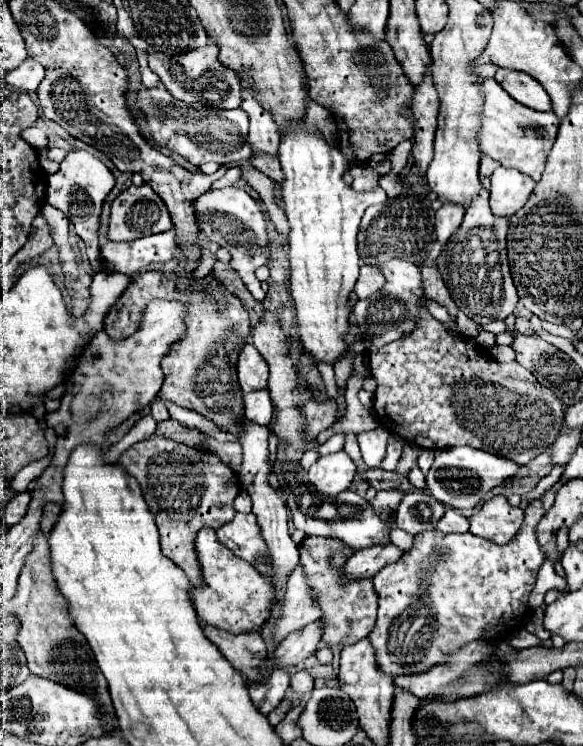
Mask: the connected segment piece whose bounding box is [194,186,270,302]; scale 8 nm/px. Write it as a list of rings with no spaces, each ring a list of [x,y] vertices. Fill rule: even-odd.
[[[228,186],[228,188],[218,188],[218,190],[208,190],[202,196],[194,200],[194,216],[200,232],[210,240],[216,242],[218,246],[224,246],[232,254],[232,266],[244,280],[246,288],[250,294],[262,302],[264,292],[260,288],[260,280],[254,276],[254,270],[262,264],[266,264],[266,258],[270,256],[268,246],[268,236],[266,236],[266,222],[262,216],[260,206],[238,186]]]

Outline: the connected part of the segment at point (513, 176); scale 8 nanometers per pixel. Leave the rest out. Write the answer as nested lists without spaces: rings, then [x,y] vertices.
[[[504,166],[494,170],[490,180],[490,208],[494,216],[500,218],[510,218],[512,214],[516,214],[526,204],[536,186],[536,182],[530,180],[530,176],[526,176],[524,172]]]

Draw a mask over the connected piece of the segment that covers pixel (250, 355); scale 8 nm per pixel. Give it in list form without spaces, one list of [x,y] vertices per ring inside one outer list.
[[[246,342],[238,354],[238,382],[242,392],[252,392],[258,388],[266,388],[268,382],[268,364],[262,354],[254,348],[252,342]]]

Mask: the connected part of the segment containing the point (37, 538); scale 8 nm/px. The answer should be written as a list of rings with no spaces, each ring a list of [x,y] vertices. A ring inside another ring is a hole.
[[[42,532],[34,534],[34,548],[24,560],[24,568],[18,578],[18,592],[10,600],[10,612],[14,612],[20,618],[20,630],[18,630],[18,642],[28,658],[28,668],[32,674],[54,680],[58,684],[70,686],[74,690],[94,690],[98,692],[96,700],[102,704],[102,726],[118,726],[116,716],[112,710],[112,702],[108,696],[108,684],[102,676],[94,656],[92,648],[82,636],[82,632],[74,626],[74,622],[68,618],[66,600],[58,594],[52,574],[50,574],[50,562],[48,562],[48,542]]]

